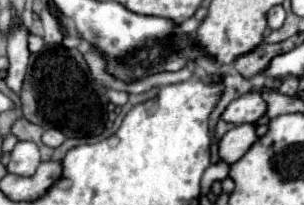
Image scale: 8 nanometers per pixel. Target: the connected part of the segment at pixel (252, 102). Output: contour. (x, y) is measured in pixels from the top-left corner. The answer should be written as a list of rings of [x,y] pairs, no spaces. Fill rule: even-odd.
[[[246,93],[228,105],[222,119],[230,121],[234,125],[256,123],[258,119],[262,119],[266,115],[266,109],[268,109],[268,105],[260,93]]]

